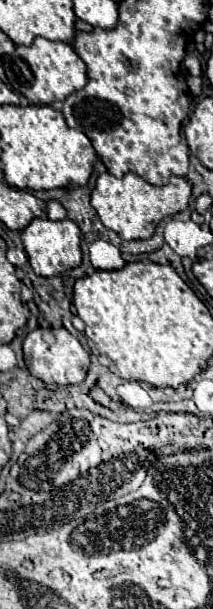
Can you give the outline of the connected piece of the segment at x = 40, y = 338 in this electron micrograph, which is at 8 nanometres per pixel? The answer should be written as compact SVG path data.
M39 327L31 331L23 341L23 353L25 363L31 375L45 383L57 383L57 385L73 385L81 383L89 371L89 353L81 347L81 343L67 331L67 329L53 329L53 327Z

